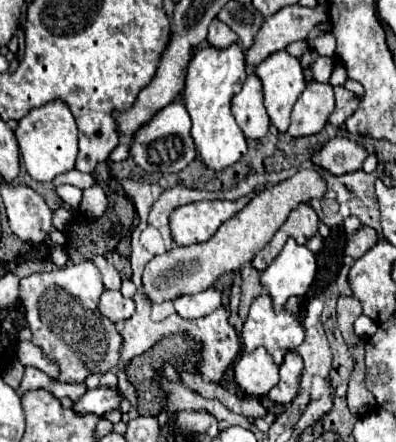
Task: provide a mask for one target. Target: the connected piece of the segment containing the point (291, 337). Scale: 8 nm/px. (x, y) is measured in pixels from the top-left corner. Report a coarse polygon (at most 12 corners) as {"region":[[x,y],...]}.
{"region":[[259,295],[241,329],[243,349],[297,349],[305,331]]}

